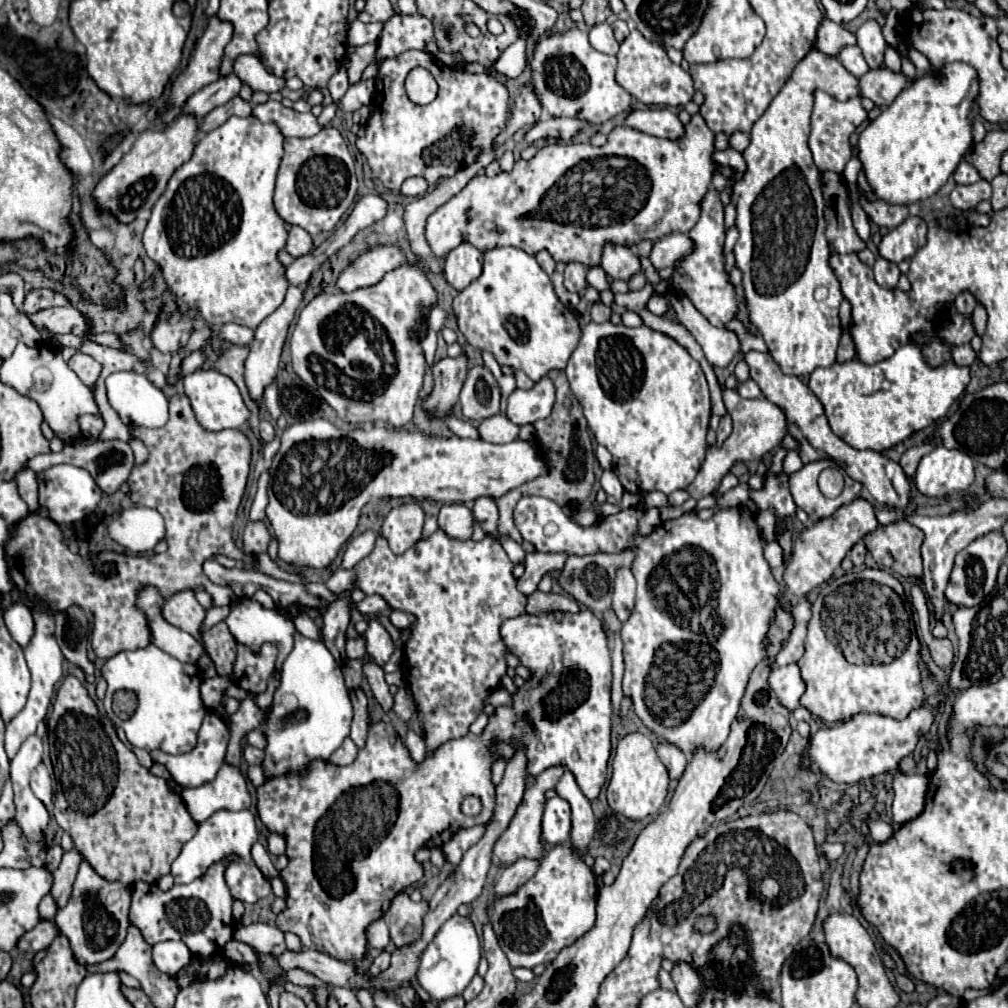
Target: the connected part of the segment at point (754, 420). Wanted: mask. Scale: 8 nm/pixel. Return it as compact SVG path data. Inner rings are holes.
M726 389L724 391L724 403L726 403L728 413L732 415L734 429L732 429L732 435L720 447L718 445L708 447L706 459L704 459L696 479L686 489L690 493L690 497L694 497L696 501L710 495L712 491L716 491L720 487L720 481L724 479L724 475L730 473L730 467L734 463L738 463L738 461L748 463L748 461L754 461L754 459L762 459L768 451L778 447L782 437L788 433L784 413L780 411L780 407L776 407L774 403L770 403L764 397L760 397L760 399L742 399L736 391Z

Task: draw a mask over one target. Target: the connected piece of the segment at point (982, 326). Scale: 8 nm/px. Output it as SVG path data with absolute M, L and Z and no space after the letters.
M977 303L972 314L972 320L974 323L974 330L976 335L982 337L987 326L987 313L982 304Z

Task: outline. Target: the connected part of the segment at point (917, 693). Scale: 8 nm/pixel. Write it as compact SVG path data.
M820 593L812 603L814 615L808 623L808 637L804 641L806 653L798 661L802 679L806 681L806 693L802 695L800 705L826 723L848 721L852 715L860 711L904 719L912 709L924 703L920 675L920 641L915 625L910 626L910 643L902 657L894 659L888 665L852 665L844 659L844 655L840 655L836 647L832 647L832 643L828 643L823 631L820 615L825 596L826 593Z

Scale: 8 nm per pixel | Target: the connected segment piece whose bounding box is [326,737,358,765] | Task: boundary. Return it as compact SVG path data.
M346 737L344 743L326 761L332 763L332 765L348 765L348 763L352 763L356 759L356 753L358 753L358 747L352 743L350 737Z

